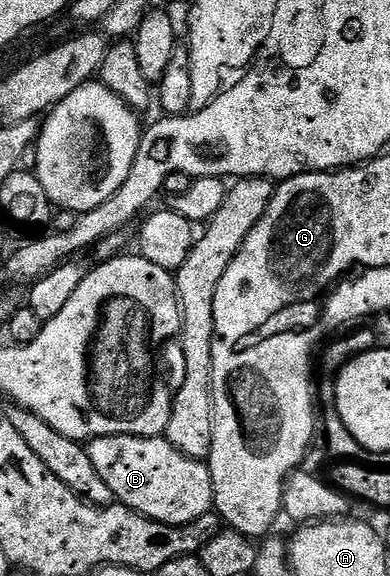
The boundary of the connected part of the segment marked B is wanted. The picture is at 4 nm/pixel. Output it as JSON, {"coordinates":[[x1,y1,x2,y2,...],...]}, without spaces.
{"coordinates":[[101,436,86,443,89,460,97,468,97,476,109,484,115,502,149,520,170,526,184,526,197,516,212,513,215,504,211,468,206,461,190,458,173,448,166,437]]}

